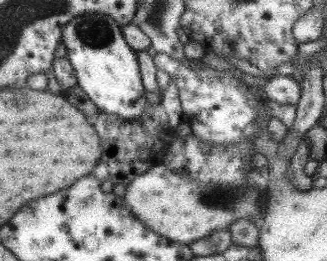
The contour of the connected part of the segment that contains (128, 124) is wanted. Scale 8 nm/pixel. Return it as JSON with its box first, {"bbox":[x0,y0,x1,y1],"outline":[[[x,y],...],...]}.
{"bbox":[92,99,173,185],"outline":[[[152,99],[145,103],[143,113],[130,121],[117,115],[99,113],[92,127],[96,127],[100,143],[104,143],[104,151],[100,156],[100,163],[96,163],[96,171],[92,171],[96,181],[100,181],[100,184],[102,181],[110,181],[112,185],[126,185],[136,175],[161,163],[172,139],[173,129],[168,126],[166,112],[159,100]]]}

